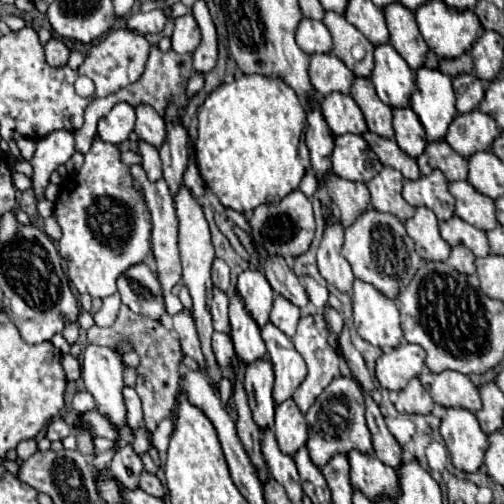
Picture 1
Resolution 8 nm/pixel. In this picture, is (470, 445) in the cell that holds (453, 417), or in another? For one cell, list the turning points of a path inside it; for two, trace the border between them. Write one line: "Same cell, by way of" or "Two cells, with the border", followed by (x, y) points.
Same cell, by way of (457, 436)

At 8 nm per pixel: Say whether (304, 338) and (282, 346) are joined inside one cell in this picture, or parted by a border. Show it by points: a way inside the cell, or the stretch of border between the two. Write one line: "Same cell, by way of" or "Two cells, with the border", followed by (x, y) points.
Two cells, with the border (292, 338), (297, 352), (301, 354), (308, 368), (307, 377), (295, 390), (292, 399)

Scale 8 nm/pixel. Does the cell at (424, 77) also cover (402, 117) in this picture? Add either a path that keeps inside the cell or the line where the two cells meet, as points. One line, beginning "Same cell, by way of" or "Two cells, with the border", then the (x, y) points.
Two cells, with the border (410, 105), (417, 113), (421, 124), (425, 127), (428, 141)

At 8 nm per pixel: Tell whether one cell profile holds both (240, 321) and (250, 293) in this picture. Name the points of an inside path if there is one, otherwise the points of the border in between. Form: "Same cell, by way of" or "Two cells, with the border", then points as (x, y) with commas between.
Two cells, with the border (236, 293), (241, 297), (242, 303), (245, 305), (245, 310), (249, 313), (249, 316), (251, 316), (251, 318), (255, 320), (257, 326), (260, 329)

